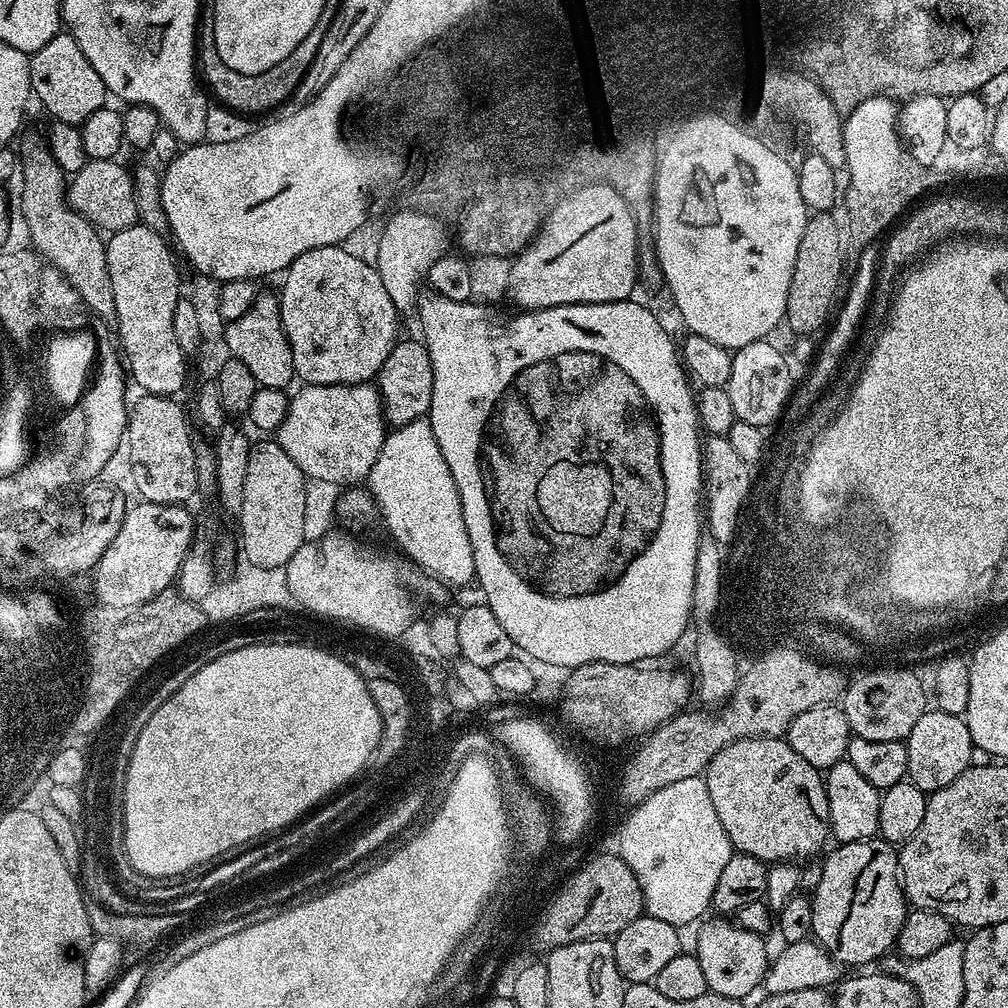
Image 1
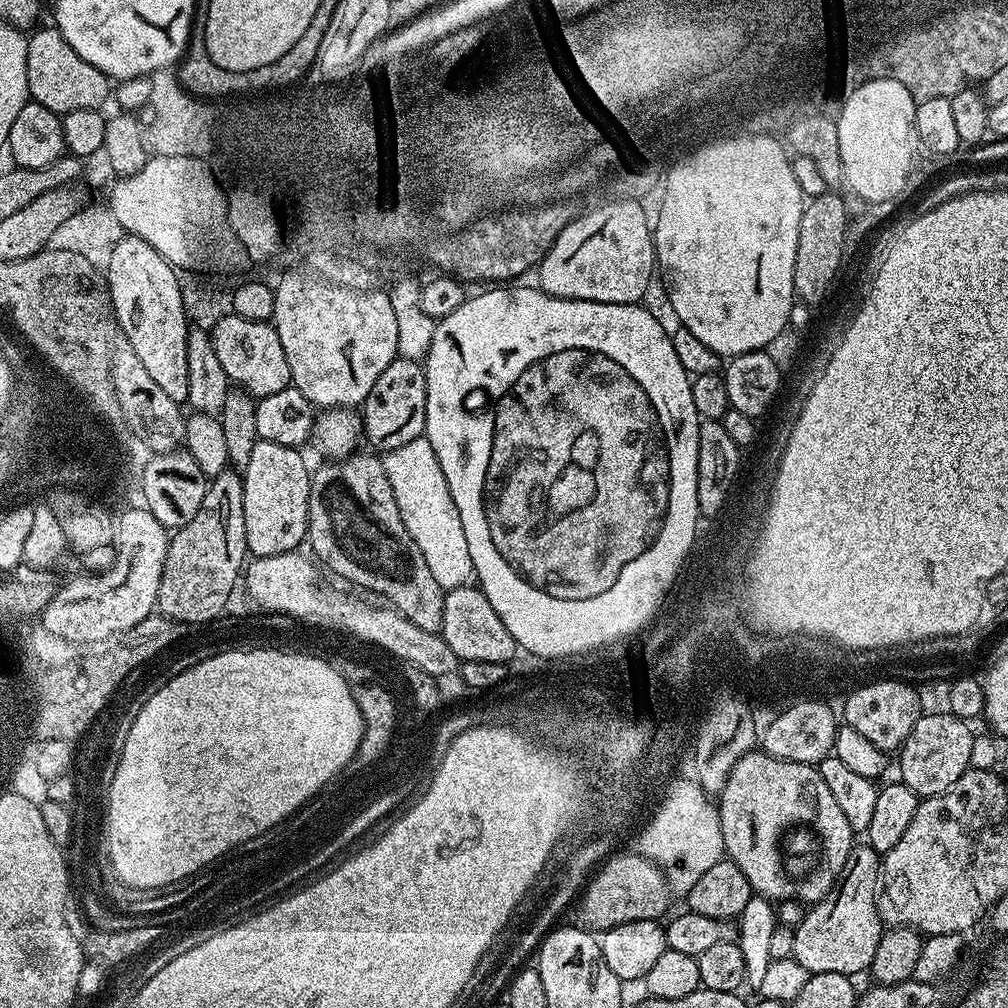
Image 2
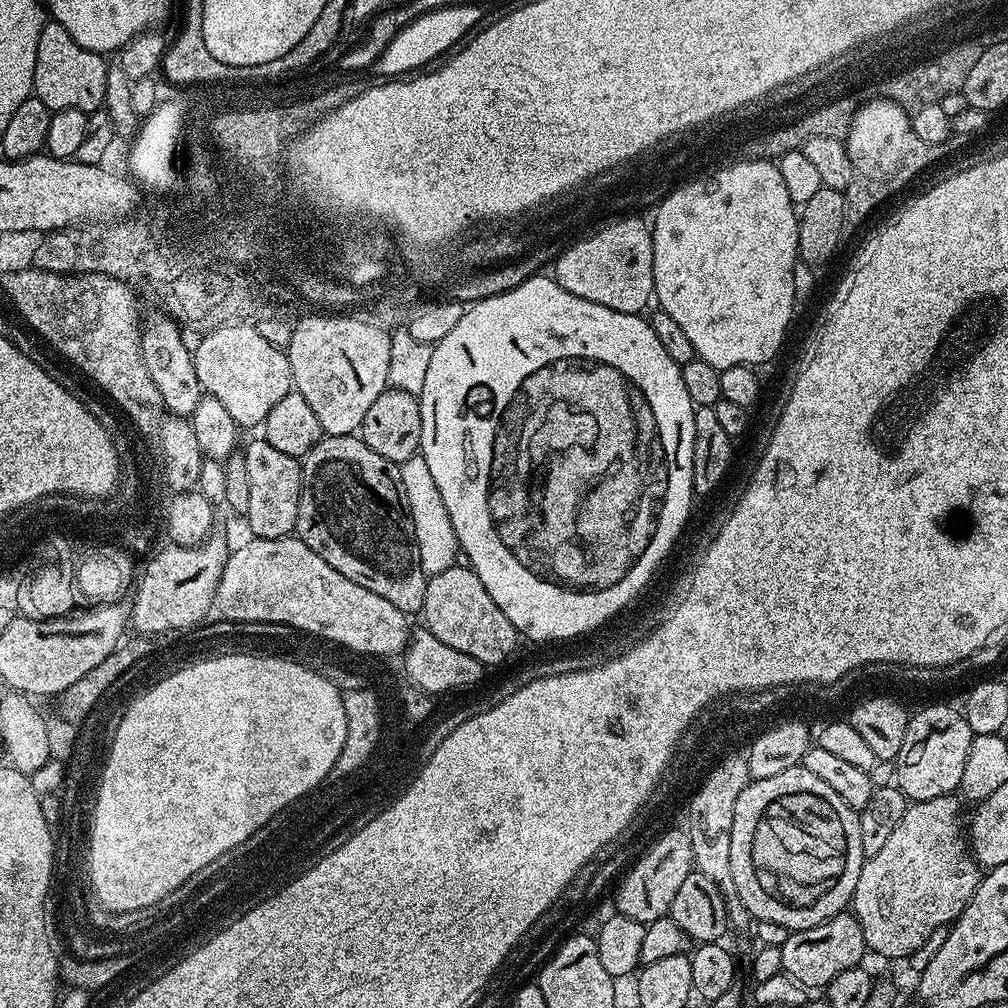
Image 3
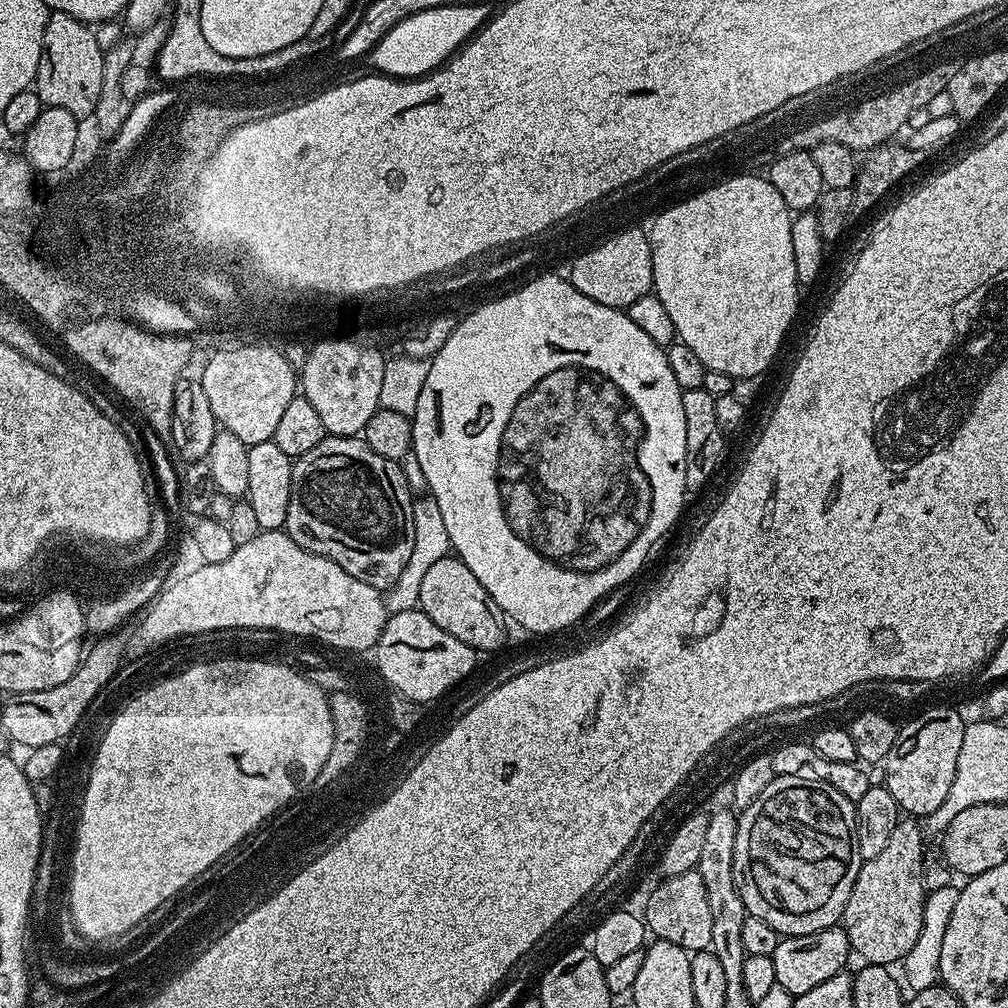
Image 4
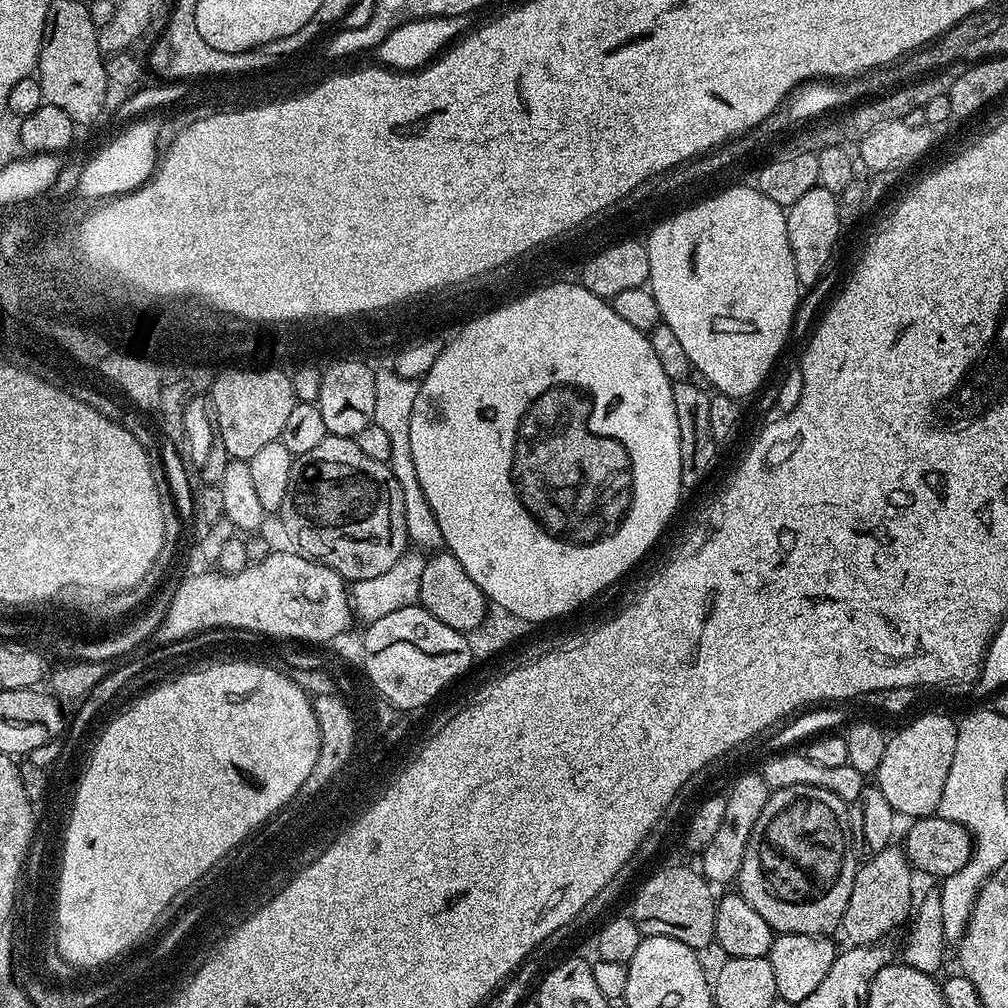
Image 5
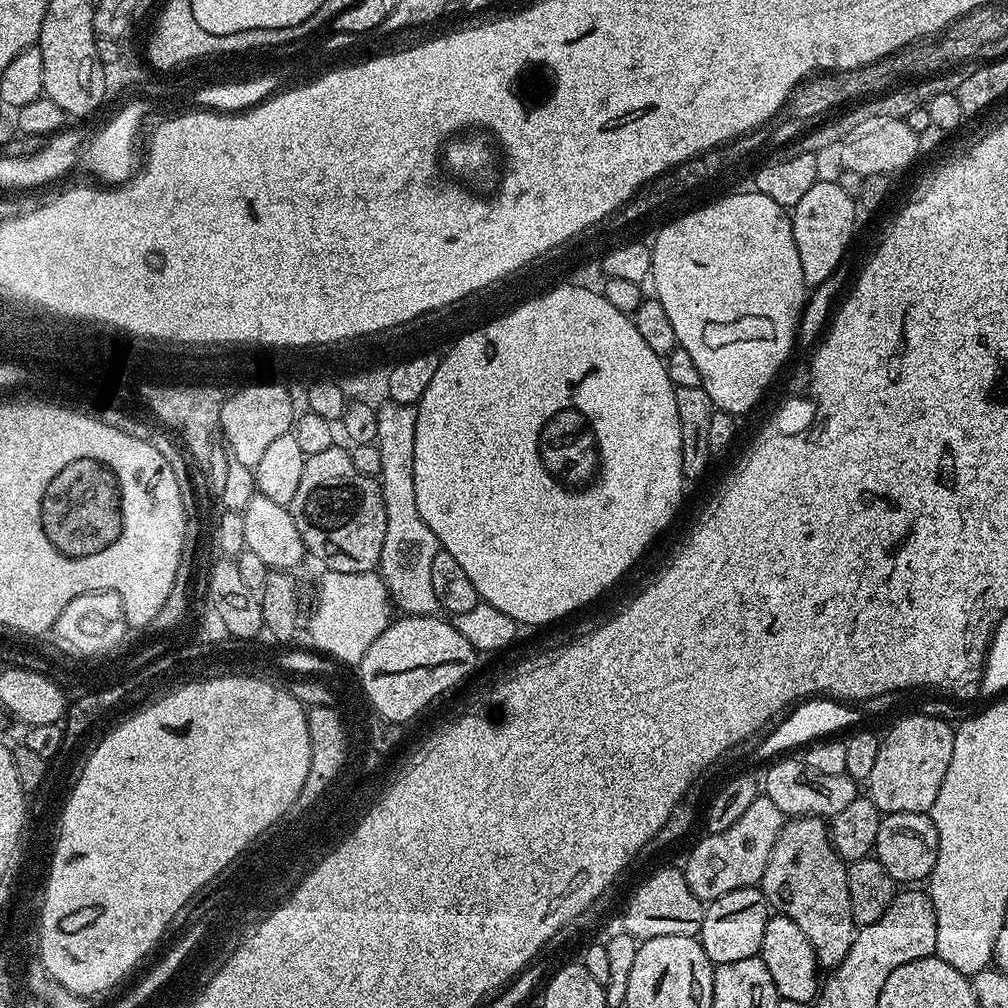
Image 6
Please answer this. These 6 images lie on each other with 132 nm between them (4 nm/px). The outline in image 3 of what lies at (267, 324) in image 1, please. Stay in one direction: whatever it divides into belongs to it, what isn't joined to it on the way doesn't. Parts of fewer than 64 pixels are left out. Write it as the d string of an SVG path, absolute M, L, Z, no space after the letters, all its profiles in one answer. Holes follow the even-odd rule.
M248 322L224 323L203 334L205 336L201 338L200 345L195 345L192 353L194 370L198 374L201 389L207 395L218 398L218 402L226 406L230 418L234 418L234 422L241 429L252 428L255 424L256 427L263 425L270 410L273 410L274 406L278 405L278 402L294 388L287 351L266 342L266 338L262 338L262 334L258 334L256 327Z

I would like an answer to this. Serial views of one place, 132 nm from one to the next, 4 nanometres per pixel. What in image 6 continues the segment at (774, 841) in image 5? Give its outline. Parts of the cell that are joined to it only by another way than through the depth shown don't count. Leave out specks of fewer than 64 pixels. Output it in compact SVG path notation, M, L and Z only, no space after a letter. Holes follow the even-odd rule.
M798 816L789 819L772 847L772 856L758 885L764 899L779 915L790 918L810 938L817 965L831 970L850 954L858 925L850 910L848 864L836 855L830 828L821 817Z

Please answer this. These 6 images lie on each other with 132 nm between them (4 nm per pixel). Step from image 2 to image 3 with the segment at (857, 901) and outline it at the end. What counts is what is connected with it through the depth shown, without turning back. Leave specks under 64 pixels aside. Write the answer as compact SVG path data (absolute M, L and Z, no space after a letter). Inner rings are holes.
M851 911L839 912L834 918L822 922L818 926L808 928L804 932L793 932L786 938L780 948L782 969L792 979L803 984L809 990L827 989L828 984L842 970L850 970L861 963L866 956L862 926L857 922Z

